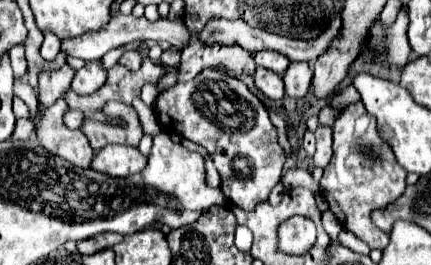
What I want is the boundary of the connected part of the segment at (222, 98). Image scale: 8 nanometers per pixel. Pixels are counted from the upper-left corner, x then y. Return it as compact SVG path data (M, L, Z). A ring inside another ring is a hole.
M202 70L196 80L190 80L186 86L176 84L174 88L164 90L156 100L156 114L166 132L178 132L180 136L204 146L220 172L220 190L224 192L224 196L242 210L252 210L258 202L268 200L270 190L280 182L286 154L284 148L278 144L276 126L272 124L270 114L260 98L256 98L244 82L234 78L218 80L220 76L220 70Z

